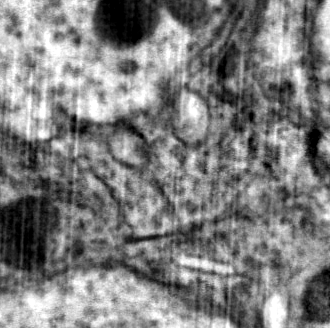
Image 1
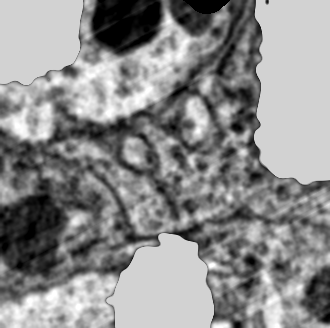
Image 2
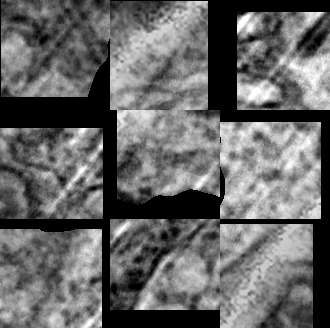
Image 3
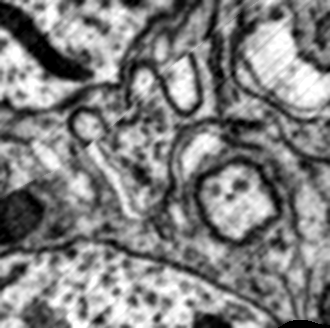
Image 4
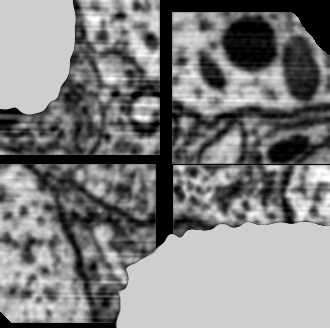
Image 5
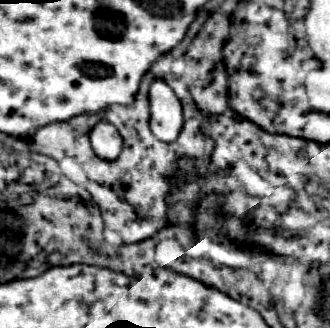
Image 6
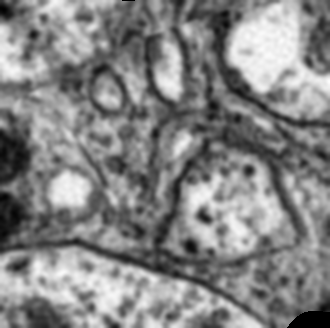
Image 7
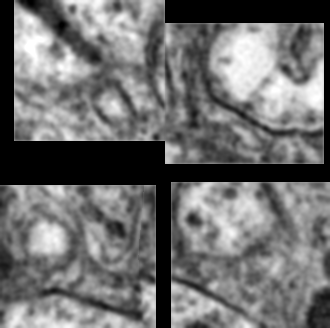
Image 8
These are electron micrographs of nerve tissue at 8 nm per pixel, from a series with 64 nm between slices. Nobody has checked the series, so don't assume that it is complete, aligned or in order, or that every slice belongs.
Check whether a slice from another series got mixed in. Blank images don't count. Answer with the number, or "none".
none

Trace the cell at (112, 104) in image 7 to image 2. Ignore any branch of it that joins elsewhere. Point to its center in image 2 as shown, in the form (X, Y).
(136, 153)

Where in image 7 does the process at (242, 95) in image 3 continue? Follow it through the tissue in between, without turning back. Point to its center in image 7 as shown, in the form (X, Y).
(167, 64)

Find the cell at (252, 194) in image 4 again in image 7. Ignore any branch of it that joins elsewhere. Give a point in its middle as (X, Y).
(226, 213)

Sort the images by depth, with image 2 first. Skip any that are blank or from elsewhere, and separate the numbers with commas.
2, 1, 5, 6, 3, 4, 8, 7

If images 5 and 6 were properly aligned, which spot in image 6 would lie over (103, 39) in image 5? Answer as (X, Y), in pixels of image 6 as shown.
(30, 133)

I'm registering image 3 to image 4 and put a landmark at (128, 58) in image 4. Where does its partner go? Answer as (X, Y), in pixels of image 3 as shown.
(305, 87)

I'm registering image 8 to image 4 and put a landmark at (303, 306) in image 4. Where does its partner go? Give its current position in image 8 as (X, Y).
(291, 313)

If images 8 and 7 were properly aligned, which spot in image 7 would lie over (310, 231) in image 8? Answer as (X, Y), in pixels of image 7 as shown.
(319, 228)

